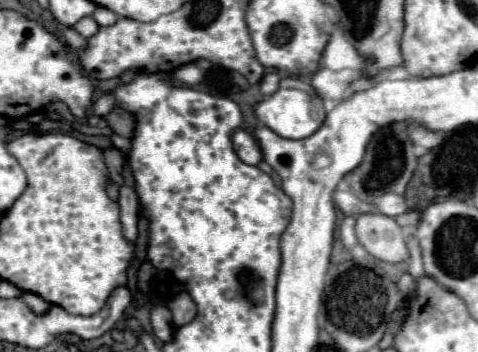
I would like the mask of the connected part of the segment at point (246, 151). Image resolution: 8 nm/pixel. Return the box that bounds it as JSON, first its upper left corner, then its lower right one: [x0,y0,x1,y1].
[233,129,263,165]

